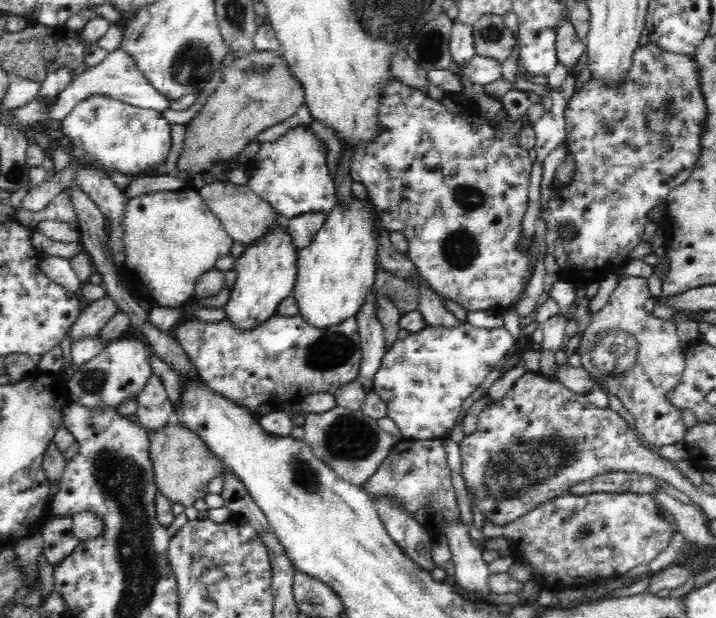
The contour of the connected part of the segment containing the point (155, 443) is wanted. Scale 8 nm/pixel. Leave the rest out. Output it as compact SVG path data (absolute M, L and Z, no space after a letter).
M170 422L160 431L148 432L149 458L151 459L157 489L172 504L182 504L184 509L194 504L194 500L205 498L206 486L212 478L221 476L225 468L218 456L206 447L206 443L190 431L190 428L177 422Z

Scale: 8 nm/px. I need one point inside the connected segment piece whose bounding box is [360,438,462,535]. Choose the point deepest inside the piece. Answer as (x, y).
(416, 473)

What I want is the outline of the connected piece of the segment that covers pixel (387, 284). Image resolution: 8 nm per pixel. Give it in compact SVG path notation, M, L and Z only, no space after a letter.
M378 262L373 282L374 291L387 296L392 304L396 305L400 316L412 312L418 308L418 289L404 279L394 277L384 271L384 267Z

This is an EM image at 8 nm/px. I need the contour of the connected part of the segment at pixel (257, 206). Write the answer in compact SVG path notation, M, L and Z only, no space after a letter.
M230 181L212 182L200 188L199 193L210 210L217 215L221 227L233 238L233 242L242 242L244 246L252 245L254 241L266 236L276 225L284 225L286 220L262 200L248 185L237 186Z

